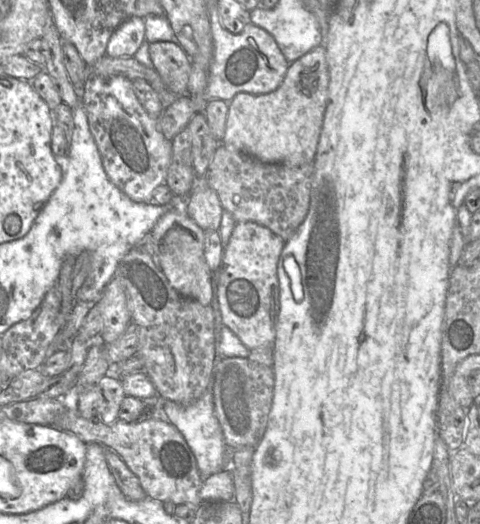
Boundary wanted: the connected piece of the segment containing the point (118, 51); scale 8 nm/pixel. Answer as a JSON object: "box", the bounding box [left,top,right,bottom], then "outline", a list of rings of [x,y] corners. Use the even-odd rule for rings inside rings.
{"box":[106,17,145,58],"outline":[[[132,17],[114,31],[106,54],[112,58],[132,57],[145,40],[145,19]]]}

